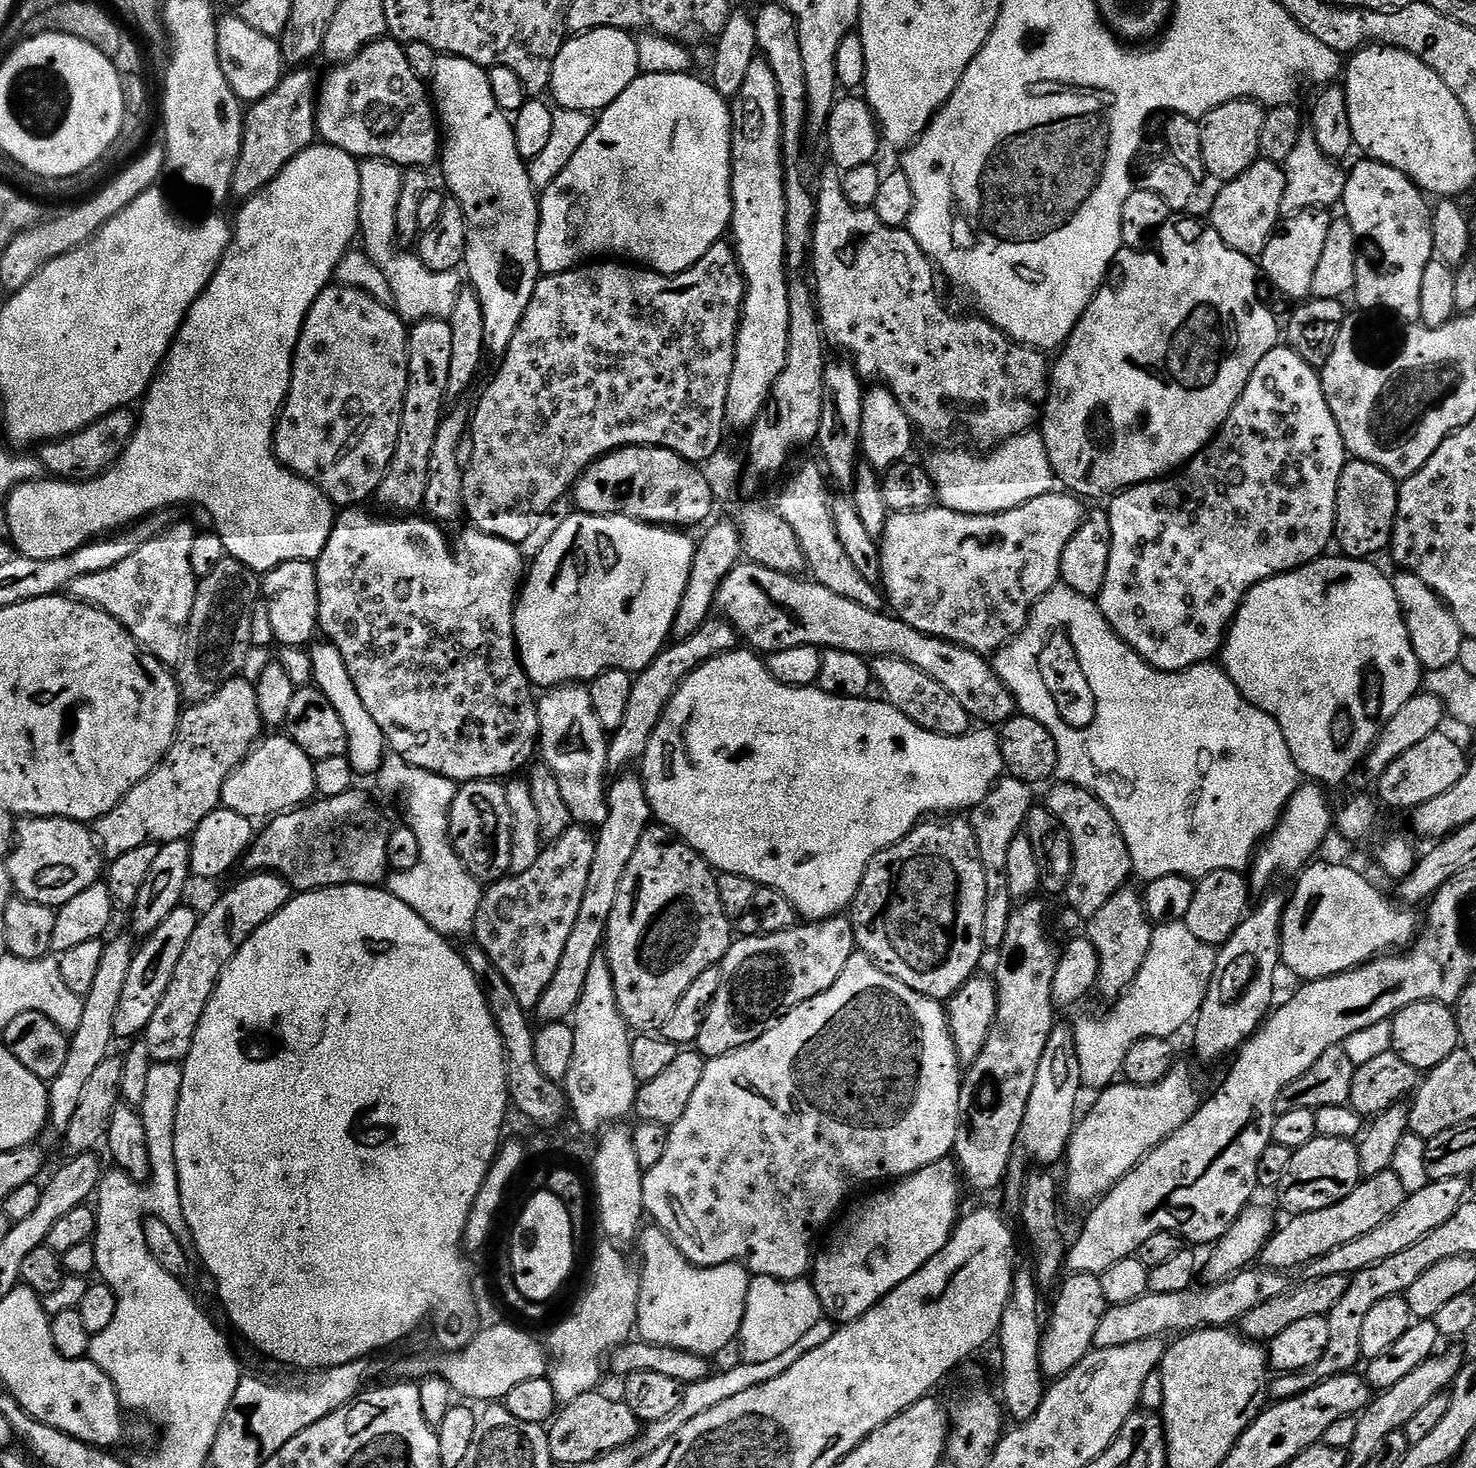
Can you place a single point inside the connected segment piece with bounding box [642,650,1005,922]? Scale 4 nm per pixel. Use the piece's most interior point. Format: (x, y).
(798, 790)

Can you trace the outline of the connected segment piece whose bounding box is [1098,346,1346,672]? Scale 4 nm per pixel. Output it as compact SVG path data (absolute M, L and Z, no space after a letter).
M1278 346L1270 350L1270 354L1266 354L1266 358L1258 362L1254 374L1250 374L1250 382L1246 382L1242 398L1238 398L1224 425L1199 454L1167 478L1136 484L1133 488L1125 488L1111 497L1112 505L1107 505L1106 508L1112 535L1110 566L1106 570L1106 582L1098 597L1100 612L1106 618L1106 622L1147 664L1160 669L1161 672L1183 672L1185 668L1193 668L1196 664L1211 661L1223 649L1228 626L1236 616L1240 603L1244 601L1244 595L1252 587L1269 580L1271 576L1280 576L1283 572L1303 568L1305 564L1310 564L1325 555L1324 547L1328 543L1331 545L1334 540L1338 478L1345 463L1344 439L1338 430L1338 422L1334 422L1334 414L1330 414L1319 371L1311 368L1290 347Z

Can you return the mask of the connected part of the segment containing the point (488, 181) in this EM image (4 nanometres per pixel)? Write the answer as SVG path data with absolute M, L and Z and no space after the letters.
M437 55L430 95L442 129L442 151L438 160L441 165L444 163L447 191L451 199L462 206L468 227L463 267L468 268L471 287L482 302L482 320L486 322L484 347L491 355L493 352L496 358L500 358L510 346L510 338L514 338L514 330L518 330L518 322L522 322L522 314L526 314L534 286L542 275L538 262L538 189L530 182L528 165L518 154L516 129L509 113L503 112L498 102L494 102L490 78L485 69L461 56Z

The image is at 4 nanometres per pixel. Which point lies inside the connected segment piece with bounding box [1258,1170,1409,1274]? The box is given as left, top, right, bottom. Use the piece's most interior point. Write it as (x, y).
(1302, 1239)

